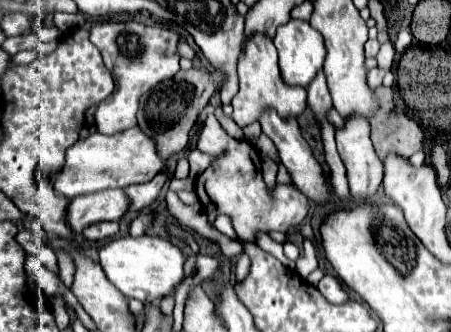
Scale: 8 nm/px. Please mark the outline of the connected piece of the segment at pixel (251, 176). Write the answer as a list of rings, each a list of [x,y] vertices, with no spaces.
[[[208,115],[204,121],[204,129],[198,137],[196,147],[204,153],[212,153],[218,159],[196,180],[195,191],[200,203],[210,221],[214,223],[216,215],[228,215],[232,219],[236,239],[244,243],[256,243],[258,233],[279,231],[287,233],[290,227],[304,221],[310,211],[310,201],[290,185],[282,185],[282,191],[274,191],[274,197],[268,195],[262,169],[260,169],[260,155],[248,141],[232,139],[218,123],[214,115]]]

